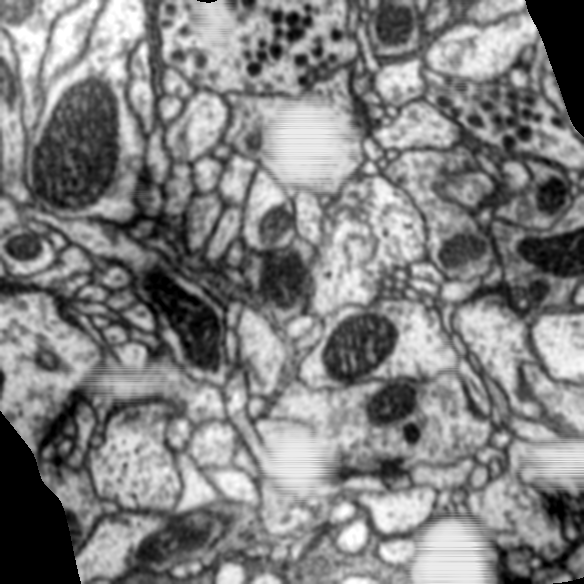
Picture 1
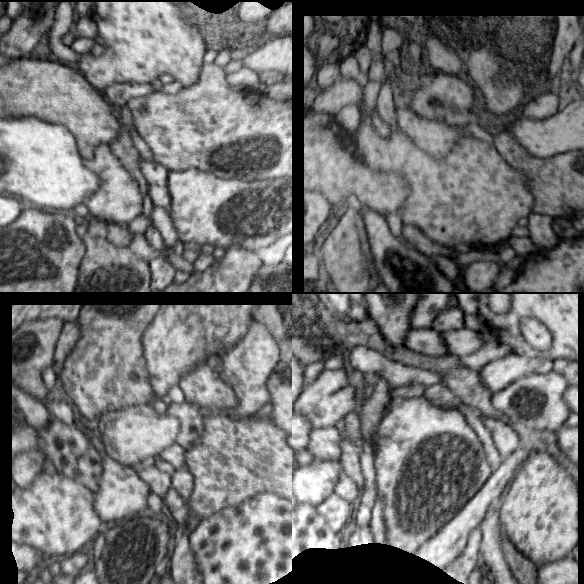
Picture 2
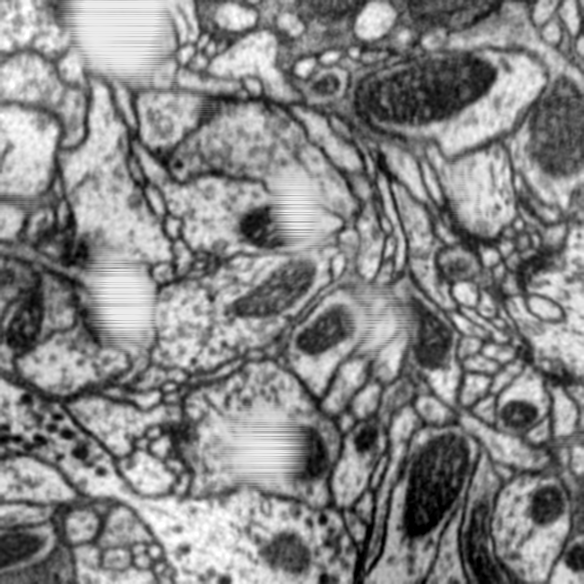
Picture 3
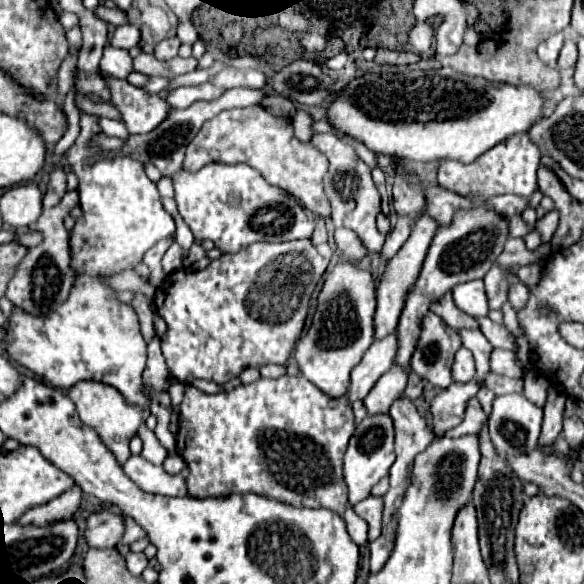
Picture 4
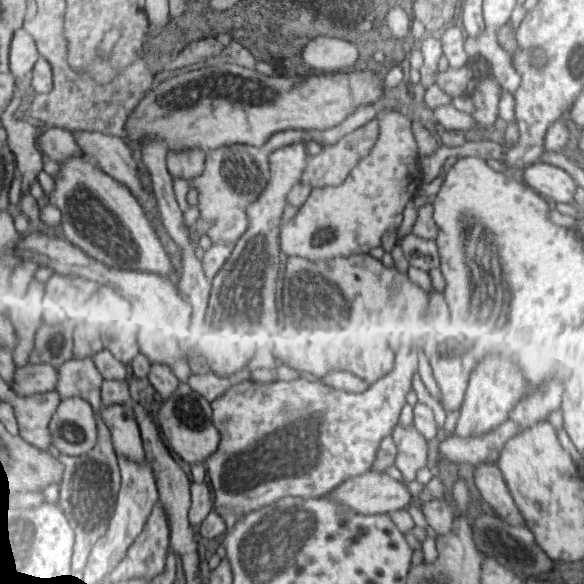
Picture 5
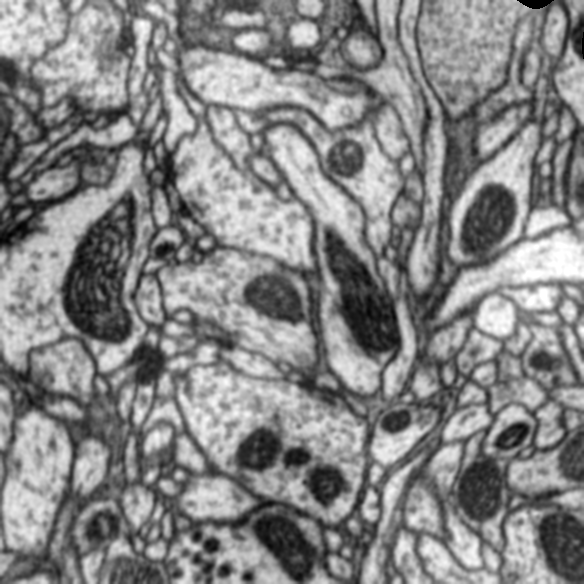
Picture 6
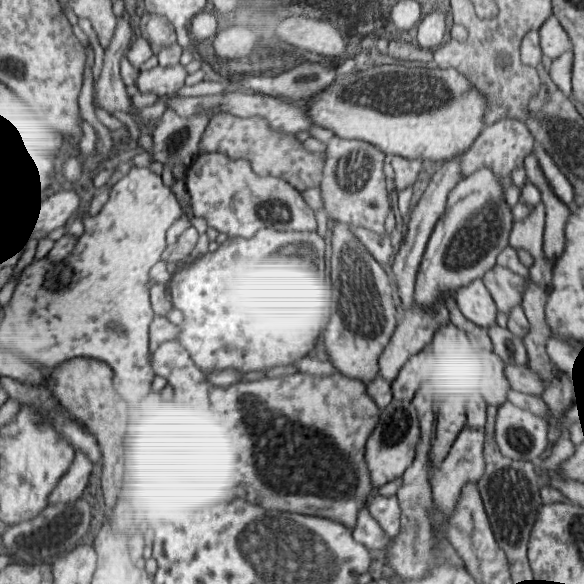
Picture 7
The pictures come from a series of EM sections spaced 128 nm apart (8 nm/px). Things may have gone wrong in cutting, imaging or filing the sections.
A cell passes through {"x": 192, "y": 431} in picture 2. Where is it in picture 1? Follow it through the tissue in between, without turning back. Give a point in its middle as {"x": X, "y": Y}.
{"x": 373, "y": 151}

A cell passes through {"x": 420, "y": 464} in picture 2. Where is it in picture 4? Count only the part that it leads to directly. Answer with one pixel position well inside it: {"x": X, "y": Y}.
{"x": 417, "y": 579}

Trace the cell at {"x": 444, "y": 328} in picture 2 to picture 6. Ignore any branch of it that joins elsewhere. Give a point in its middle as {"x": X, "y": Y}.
{"x": 486, "y": 373}

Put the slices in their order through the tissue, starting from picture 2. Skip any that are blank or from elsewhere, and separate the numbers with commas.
2, 1, 3, 4, 7, 5, 6

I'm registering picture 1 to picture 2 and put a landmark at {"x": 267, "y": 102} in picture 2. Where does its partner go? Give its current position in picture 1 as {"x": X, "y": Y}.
{"x": 390, "y": 470}

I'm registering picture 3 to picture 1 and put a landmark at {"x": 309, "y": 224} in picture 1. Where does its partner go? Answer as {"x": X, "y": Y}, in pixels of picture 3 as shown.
{"x": 268, "y": 334}

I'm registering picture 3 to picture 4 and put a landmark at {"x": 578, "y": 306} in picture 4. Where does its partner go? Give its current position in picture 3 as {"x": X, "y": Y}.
{"x": 582, "y": 310}

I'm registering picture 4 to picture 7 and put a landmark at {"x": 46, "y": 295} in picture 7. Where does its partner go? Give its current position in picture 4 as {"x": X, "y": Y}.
{"x": 37, "y": 301}

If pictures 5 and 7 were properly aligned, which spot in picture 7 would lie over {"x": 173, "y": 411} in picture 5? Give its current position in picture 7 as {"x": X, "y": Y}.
{"x": 417, "y": 418}

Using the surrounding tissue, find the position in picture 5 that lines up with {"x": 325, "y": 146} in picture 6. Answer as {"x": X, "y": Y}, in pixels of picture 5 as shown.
{"x": 257, "y": 154}

